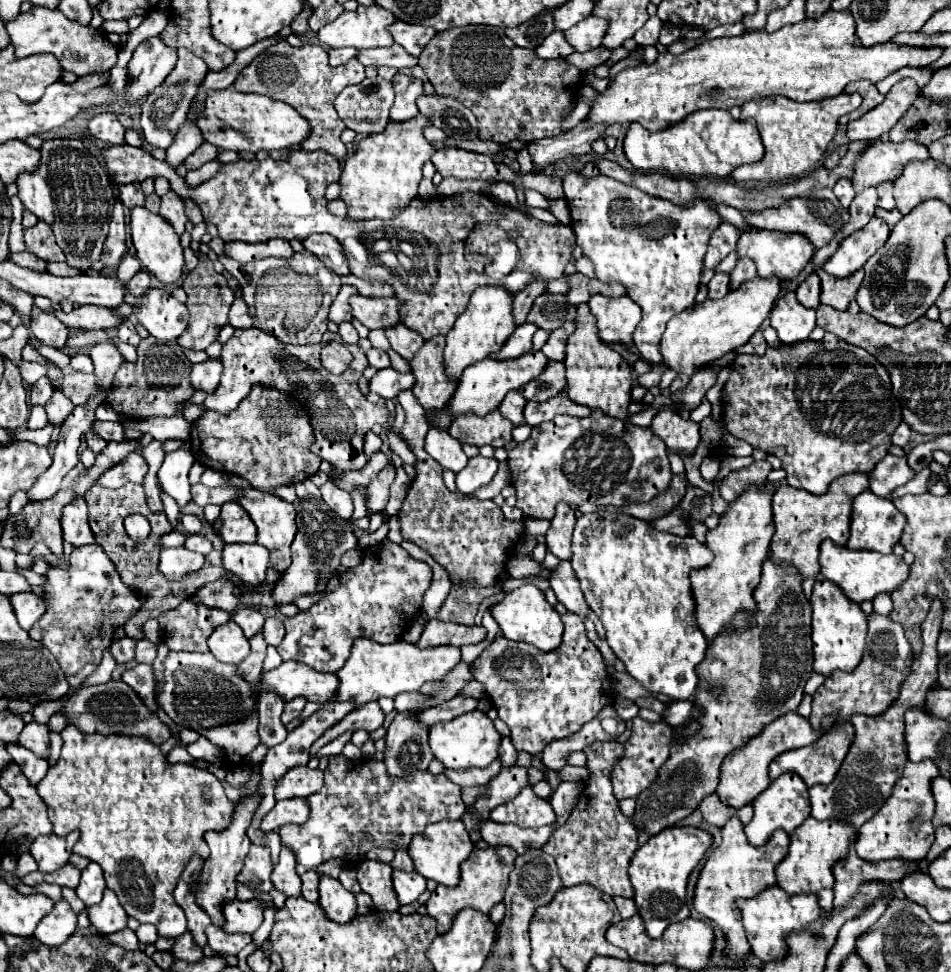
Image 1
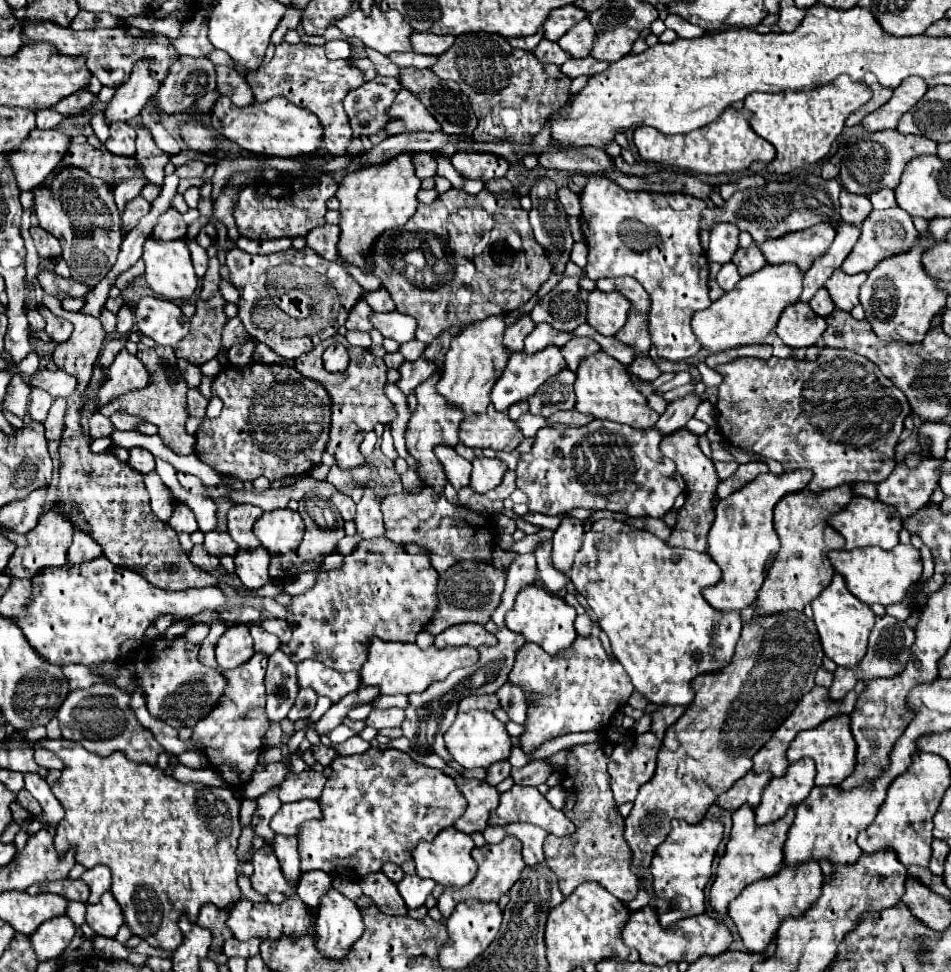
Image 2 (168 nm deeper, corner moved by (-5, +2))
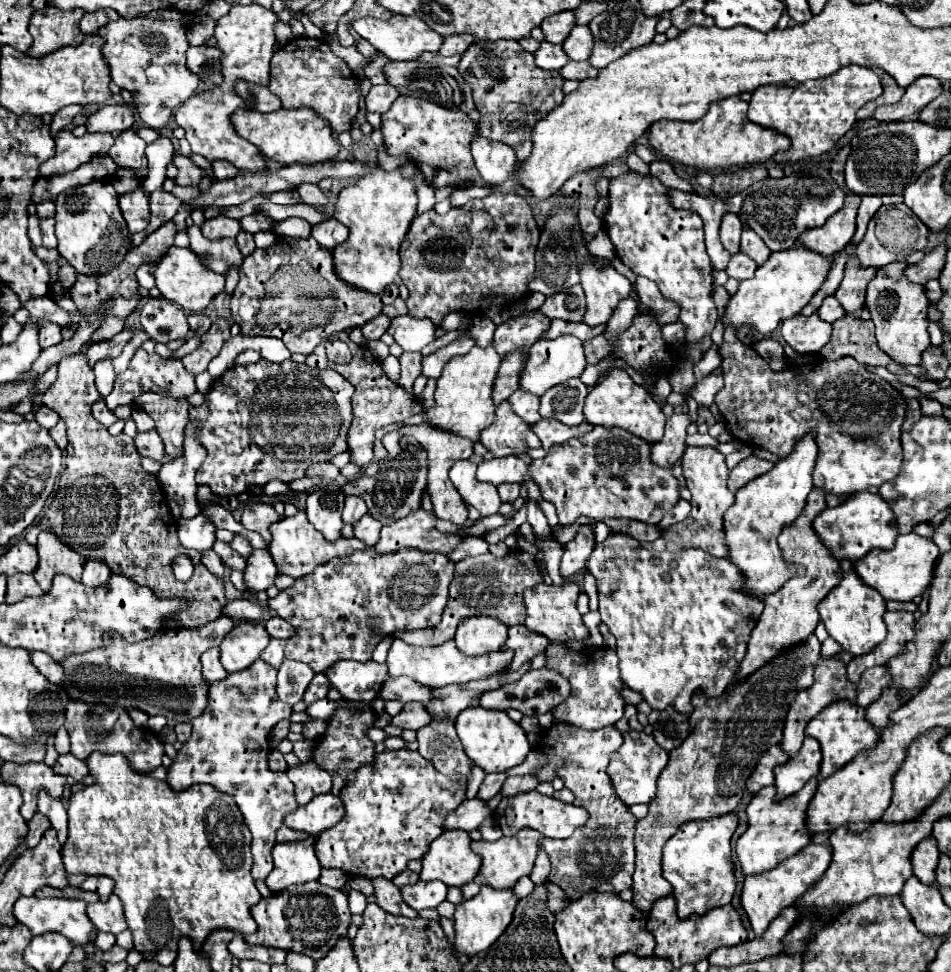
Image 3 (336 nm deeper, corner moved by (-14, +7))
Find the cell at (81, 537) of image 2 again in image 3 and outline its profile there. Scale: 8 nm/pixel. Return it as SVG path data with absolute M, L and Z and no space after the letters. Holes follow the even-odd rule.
M88 560L84 564L84 574L82 574L82 584L90 586L90 588L98 588L108 584L110 580L110 568L106 568L106 564L102 564L102 560Z

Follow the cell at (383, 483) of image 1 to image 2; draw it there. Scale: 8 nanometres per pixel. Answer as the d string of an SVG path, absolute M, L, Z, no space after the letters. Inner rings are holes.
M365 487L361 501L357 503L357 515L355 515L355 525L357 533L363 539L373 539L385 533L385 523L383 515L379 509L377 493L381 487Z

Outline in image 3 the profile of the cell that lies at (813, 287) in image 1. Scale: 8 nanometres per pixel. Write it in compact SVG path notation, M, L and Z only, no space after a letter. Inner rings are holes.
M828 296L824 300L824 304L818 308L818 316L828 322L828 324L834 324L838 318L842 318L846 312L844 308L838 304L838 300L834 300L834 296Z

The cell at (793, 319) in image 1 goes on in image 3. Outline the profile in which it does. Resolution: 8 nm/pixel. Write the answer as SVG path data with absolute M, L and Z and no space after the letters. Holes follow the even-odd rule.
M818 314L814 316L794 316L790 320L784 320L780 326L780 334L786 340L786 344L790 344L798 354L806 356L806 354L816 354L820 352L820 348L826 346L826 342L830 340L832 334L832 326L826 324L824 320L818 318Z

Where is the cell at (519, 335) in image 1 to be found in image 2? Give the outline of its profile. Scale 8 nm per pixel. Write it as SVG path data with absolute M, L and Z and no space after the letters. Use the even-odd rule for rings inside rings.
M541 323L537 325L527 337L525 337L525 347L523 347L523 353L537 353L541 349L545 349L549 343L551 345L565 345L569 341L569 333L561 333L561 331L555 331L551 325L547 323Z

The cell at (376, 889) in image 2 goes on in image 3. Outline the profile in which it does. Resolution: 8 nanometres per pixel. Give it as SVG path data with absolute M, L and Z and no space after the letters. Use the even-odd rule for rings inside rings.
M372 880L374 884L374 896L376 896L376 904L388 912L388 914L394 914L394 916L408 916L408 918L416 918L418 912L412 910L410 906L406 906L406 902L402 900L402 894L400 894L400 888L390 882L390 880Z

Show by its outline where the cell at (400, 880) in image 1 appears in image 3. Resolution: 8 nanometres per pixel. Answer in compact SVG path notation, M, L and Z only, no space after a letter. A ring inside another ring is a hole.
M418 880L412 886L402 888L402 898L404 902L414 908L416 912L428 910L428 908L438 908L446 900L448 888L442 882L422 882Z

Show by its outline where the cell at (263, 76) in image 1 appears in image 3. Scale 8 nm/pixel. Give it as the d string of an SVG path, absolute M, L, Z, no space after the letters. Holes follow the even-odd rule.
M296 38L284 48L276 50L272 58L272 80L268 88L280 96L284 108L312 108L318 116L330 122L336 134L348 132L354 116L358 114L360 88L356 78L346 62L332 54L328 42L324 40Z

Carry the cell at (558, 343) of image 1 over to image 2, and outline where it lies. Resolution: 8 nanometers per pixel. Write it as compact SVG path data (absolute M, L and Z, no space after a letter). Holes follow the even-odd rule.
M577 337L577 339L567 341L565 347L561 347L561 353L563 353L563 357L567 361L567 367L571 371L577 369L581 357L589 357L595 351L597 351L597 343L591 337Z

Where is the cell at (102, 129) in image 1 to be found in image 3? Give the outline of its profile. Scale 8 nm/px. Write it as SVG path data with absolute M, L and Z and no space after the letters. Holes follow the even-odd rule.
M134 128L124 130L114 146L110 148L110 158L114 160L114 164L118 168L130 168L134 174L134 178L138 180L138 184L142 184L142 180L148 176L148 160L144 154L146 142L136 134Z

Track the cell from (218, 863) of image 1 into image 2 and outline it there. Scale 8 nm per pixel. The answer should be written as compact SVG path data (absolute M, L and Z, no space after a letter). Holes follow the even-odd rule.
M207 903L207 905L203 905L201 911L199 911L199 919L197 919L197 923L203 925L203 927L207 927L207 929L211 929L211 933L213 933L211 949L215 949L215 951L221 949L223 941L227 941L229 937L233 937L231 929L229 929L227 923L225 923L227 917L229 917L229 913L231 913L231 909L233 909L233 905L231 905L231 907L223 907L223 909L219 909L217 905Z

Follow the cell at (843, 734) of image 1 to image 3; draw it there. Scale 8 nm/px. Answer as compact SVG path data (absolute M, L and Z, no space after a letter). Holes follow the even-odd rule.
M838 700L830 706L826 706L814 720L810 720L806 728L808 736L814 736L822 746L822 764L820 764L820 776L828 778L842 766L846 766L854 756L864 752L866 748L874 746L874 740L878 740L878 732L870 722L866 720L866 710L852 704L850 700Z

